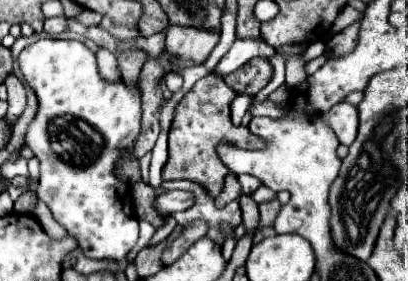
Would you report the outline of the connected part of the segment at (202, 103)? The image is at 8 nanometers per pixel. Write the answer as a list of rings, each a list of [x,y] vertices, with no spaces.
[[[207,75],[197,81],[195,87],[181,99],[169,133],[169,161],[163,167],[163,181],[191,179],[201,183],[211,197],[217,197],[225,177],[231,173],[225,171],[225,165],[221,159],[217,159],[217,143],[233,143],[235,147],[245,149],[263,147],[261,139],[255,137],[249,129],[239,129],[231,123],[231,103],[235,97],[237,93],[229,89],[223,79],[213,79]]]

